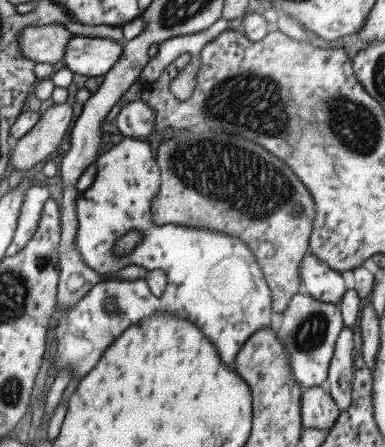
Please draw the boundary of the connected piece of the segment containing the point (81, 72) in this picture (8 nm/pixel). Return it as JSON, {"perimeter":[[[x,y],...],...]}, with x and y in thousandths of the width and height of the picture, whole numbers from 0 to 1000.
{"perimeter":[[[195,81],[182,87],[161,139],[203,179],[265,170],[309,136],[319,101],[296,87]]]}

